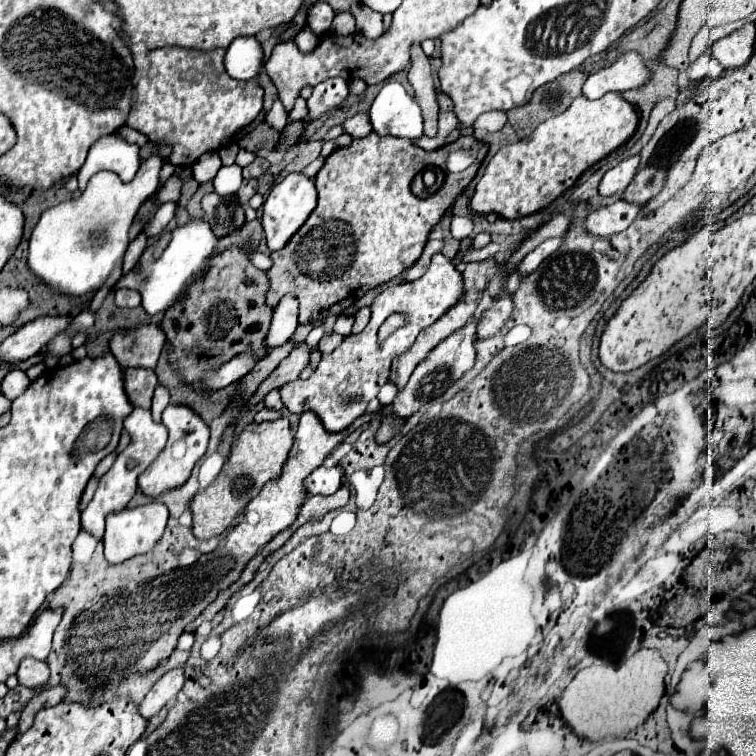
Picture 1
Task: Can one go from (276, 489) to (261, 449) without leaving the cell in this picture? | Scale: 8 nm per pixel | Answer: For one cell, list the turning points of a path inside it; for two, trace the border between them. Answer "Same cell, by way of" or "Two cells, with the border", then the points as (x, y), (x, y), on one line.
Two cells, with the border (243, 511), (247, 504), (261, 492), (263, 486), (266, 486), (271, 480), (281, 475), (283, 466), (295, 443), (294, 428)

